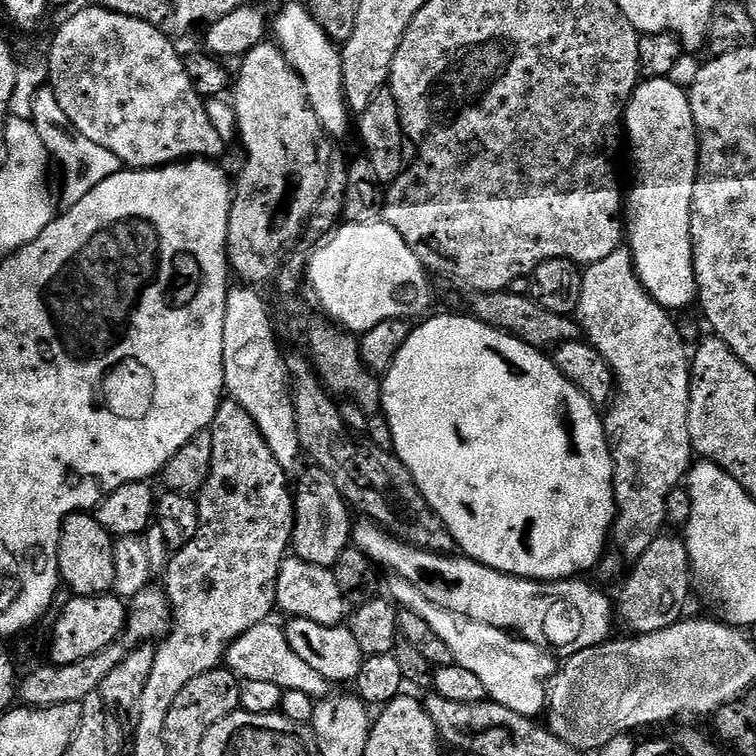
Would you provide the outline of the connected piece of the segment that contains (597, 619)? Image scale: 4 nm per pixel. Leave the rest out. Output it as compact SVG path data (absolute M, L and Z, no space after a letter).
M367 518L355 521L352 544L363 551L374 565L381 569L389 568L392 576L410 582L410 586L418 586L434 606L511 632L557 657L567 658L582 650L590 650L590 646L602 644L613 635L613 597L611 600L606 593L591 588L584 578L541 582L511 576L469 560L463 554L427 552L424 548L416 548Z

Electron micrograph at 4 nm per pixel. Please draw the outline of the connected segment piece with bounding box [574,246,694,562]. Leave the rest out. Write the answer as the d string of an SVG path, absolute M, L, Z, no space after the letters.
M620 247L610 254L610 258L602 258L602 262L594 262L583 269L582 278L582 298L578 302L578 310L575 312L575 319L578 321L581 333L586 337L587 343L596 347L598 354L606 358L606 362L612 368L612 379L614 388L618 395L611 401L610 407L606 412L604 420L604 431L608 434L608 442L612 446L612 462L616 465L612 485L616 495L616 523L613 524L610 533L614 541L614 548L621 552L628 559L628 562L634 562L650 550L650 546L665 531L668 524L668 495L674 489L681 487L682 481L687 477L688 469L693 467L694 453L692 451L692 439L690 438L690 386L692 385L692 370L690 367L690 348L686 343L683 334L680 332L680 325L674 319L673 313L667 308L663 308L642 286L642 282L636 276L636 268L632 265L632 254L627 247Z

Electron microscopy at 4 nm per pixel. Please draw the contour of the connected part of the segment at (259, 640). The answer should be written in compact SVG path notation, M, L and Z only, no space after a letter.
M265 622L246 630L234 643L228 646L226 664L241 680L254 678L261 682L274 682L285 692L302 690L302 694L310 694L313 698L323 698L329 695L330 682L318 674L311 666L306 666L288 641L287 631L273 622Z

